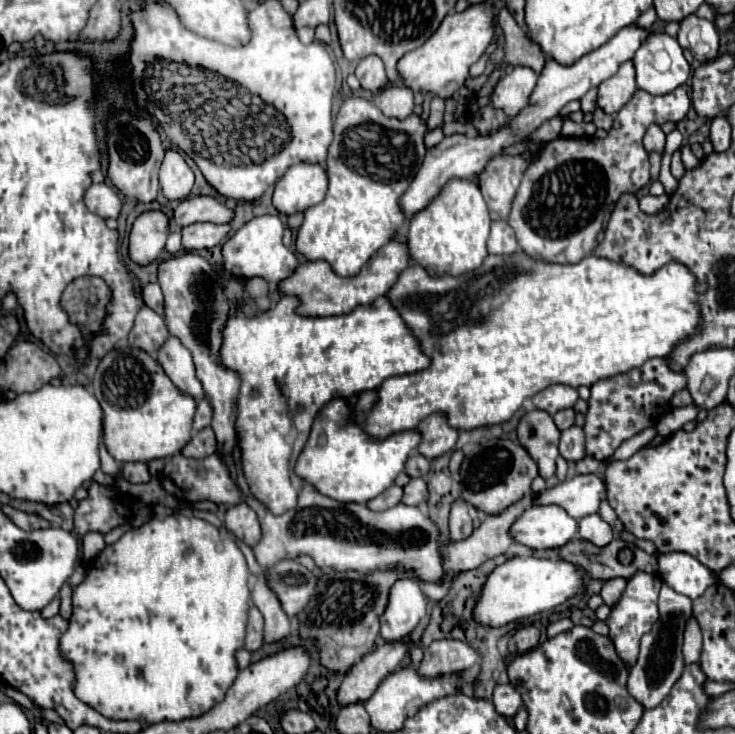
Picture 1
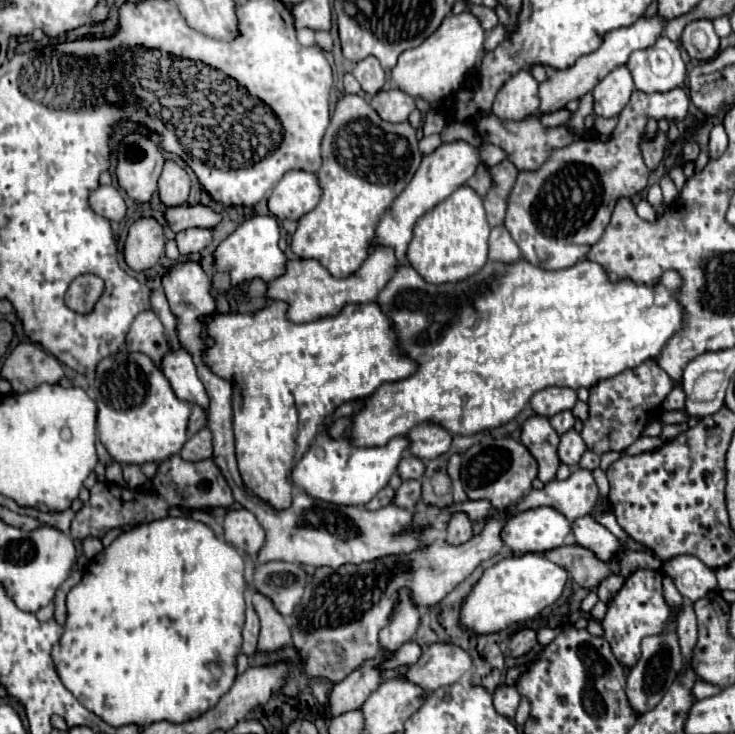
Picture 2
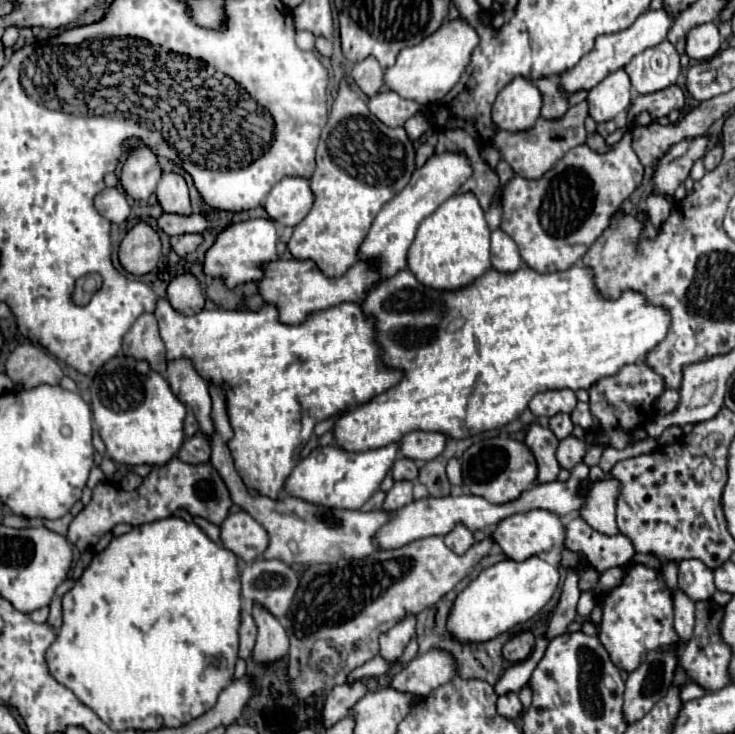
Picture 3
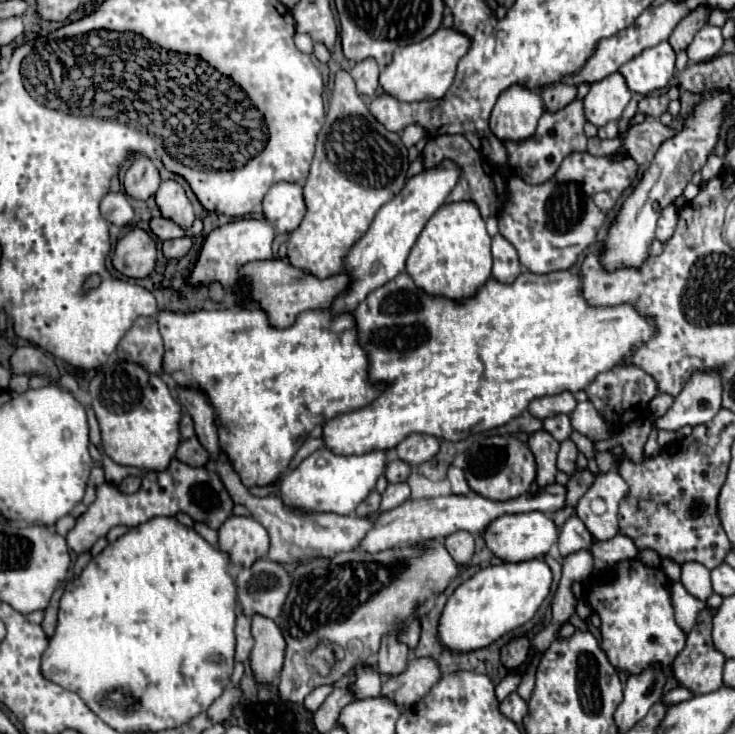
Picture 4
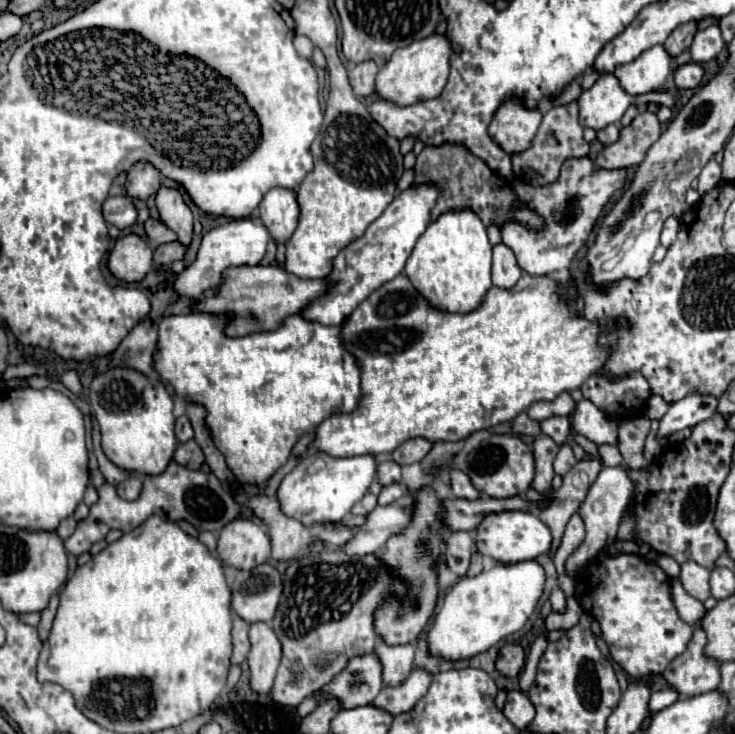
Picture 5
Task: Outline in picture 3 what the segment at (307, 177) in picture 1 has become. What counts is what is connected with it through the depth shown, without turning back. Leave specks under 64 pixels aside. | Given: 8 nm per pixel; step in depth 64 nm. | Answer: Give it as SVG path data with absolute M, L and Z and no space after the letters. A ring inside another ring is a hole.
M286 176L270 190L264 206L266 206L268 216L276 224L280 224L280 226L296 226L310 212L312 204L314 204L314 194L310 192L310 180L300 178L300 176Z

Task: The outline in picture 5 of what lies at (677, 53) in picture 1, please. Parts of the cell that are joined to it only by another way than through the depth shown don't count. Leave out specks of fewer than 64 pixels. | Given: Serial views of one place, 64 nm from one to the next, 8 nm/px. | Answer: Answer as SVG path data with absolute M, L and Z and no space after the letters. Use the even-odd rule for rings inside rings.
M656 44L650 50L642 52L636 60L618 66L614 70L614 76L620 80L622 88L628 94L638 96L654 92L666 82L670 74L670 62L672 58L666 48L662 44Z

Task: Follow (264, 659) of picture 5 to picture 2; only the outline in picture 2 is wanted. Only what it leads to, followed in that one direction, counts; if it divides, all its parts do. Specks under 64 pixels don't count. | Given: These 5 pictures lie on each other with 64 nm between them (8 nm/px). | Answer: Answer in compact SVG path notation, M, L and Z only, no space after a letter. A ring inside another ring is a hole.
M254 592L252 602L254 602L254 608L256 608L260 622L262 622L258 650L274 652L274 650L286 646L292 640L290 626L284 622L282 614L274 608L274 604L270 604L270 598L262 596L260 592Z

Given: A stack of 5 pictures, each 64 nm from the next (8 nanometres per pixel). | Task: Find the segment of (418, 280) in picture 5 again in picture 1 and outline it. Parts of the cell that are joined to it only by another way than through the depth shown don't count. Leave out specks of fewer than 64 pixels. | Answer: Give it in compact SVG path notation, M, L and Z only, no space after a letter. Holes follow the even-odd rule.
M450 180L440 194L408 220L408 248L420 266L432 274L460 276L476 270L488 256L486 240L490 232L490 216L484 196L474 180Z

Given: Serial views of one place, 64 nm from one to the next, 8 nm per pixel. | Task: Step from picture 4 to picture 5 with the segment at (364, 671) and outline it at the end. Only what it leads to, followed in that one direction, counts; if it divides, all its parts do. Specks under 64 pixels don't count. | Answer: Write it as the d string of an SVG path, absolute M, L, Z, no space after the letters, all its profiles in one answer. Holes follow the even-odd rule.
M376 654L354 656L348 666L322 688L326 696L336 696L342 708L372 704L382 690L382 666Z

